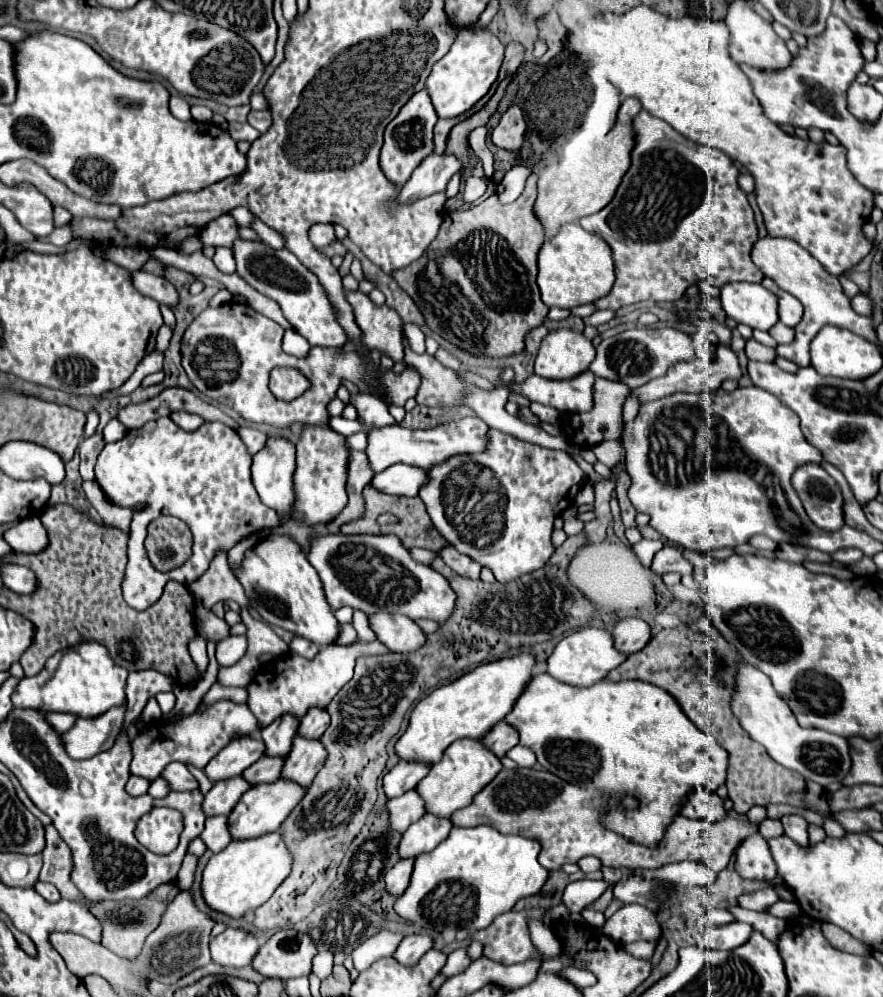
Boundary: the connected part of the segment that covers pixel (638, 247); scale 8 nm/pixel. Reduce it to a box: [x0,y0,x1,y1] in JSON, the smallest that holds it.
[579,111,763,311]

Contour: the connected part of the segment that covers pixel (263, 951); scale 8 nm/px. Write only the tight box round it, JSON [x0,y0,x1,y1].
[253,929,317,979]

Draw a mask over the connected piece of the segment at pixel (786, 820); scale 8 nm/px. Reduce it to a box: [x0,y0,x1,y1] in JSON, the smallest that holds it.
[781,815,807,847]

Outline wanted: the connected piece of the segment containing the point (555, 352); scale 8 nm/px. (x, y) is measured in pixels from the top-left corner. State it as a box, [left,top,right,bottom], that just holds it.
[535,329,595,379]

